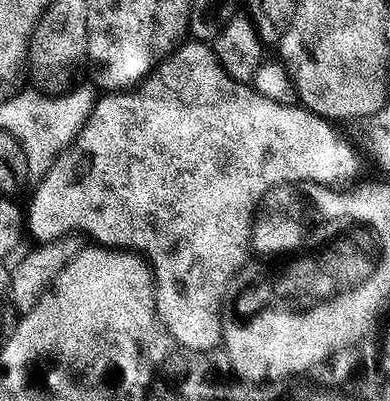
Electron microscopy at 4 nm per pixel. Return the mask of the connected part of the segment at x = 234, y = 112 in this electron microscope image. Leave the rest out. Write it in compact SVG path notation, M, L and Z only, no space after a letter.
M182 43L132 90L111 92L96 101L93 111L69 147L57 154L57 160L46 170L44 176L36 181L37 189L29 200L29 208L27 204L28 235L33 235L34 241L44 242L58 240L61 236L80 234L85 238L90 236L88 239L92 243L100 244L102 248L121 248L144 256L149 267L153 269L157 316L172 336L174 345L191 350L211 350L222 343L223 301L250 259L255 217L269 193L275 188L282 188L284 184L345 186L339 184L345 184L360 174L361 160L357 157L356 150L333 128L336 127L325 117L316 116L304 106L298 106L296 103L280 104L259 94L257 89L249 84L240 84L230 78L208 43Z

